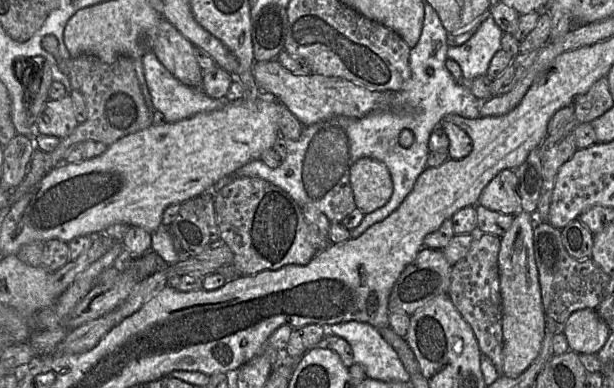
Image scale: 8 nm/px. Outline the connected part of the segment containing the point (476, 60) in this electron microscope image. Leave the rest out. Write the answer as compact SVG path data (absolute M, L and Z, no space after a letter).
M489 16L467 42L448 48L447 58L459 65L463 84L468 85L477 76L487 73L493 56L501 49L503 34L493 17Z

